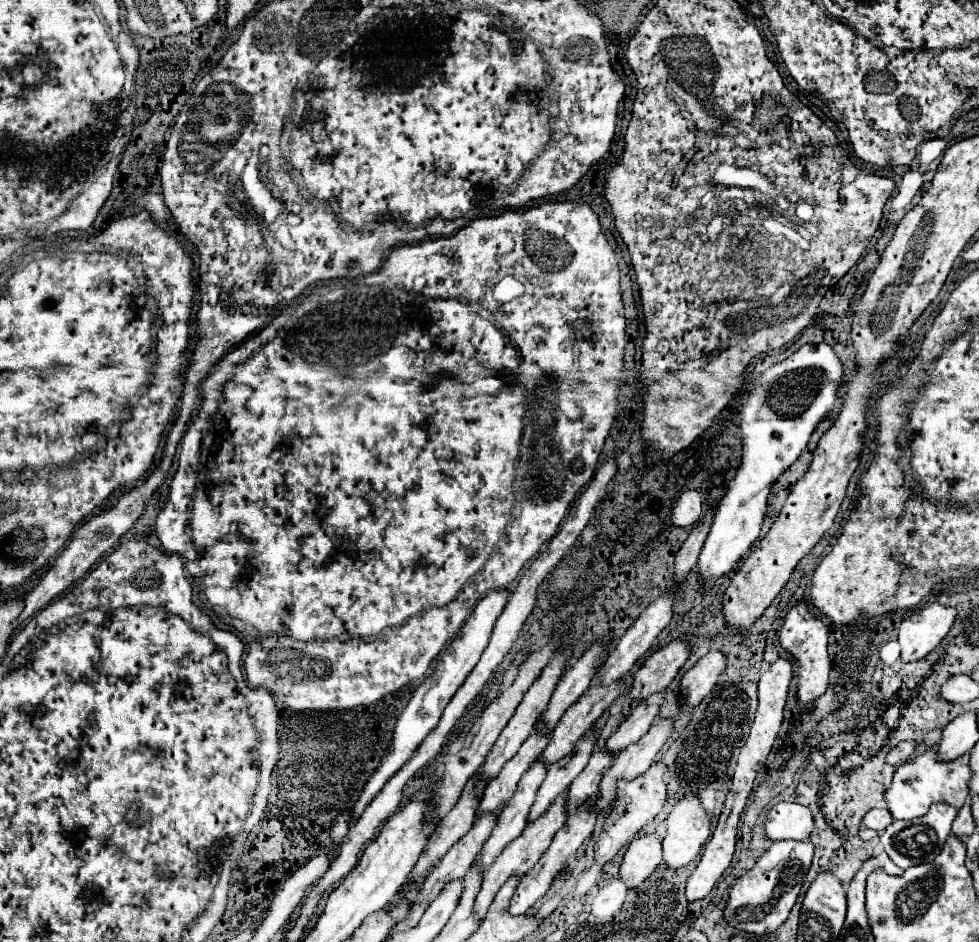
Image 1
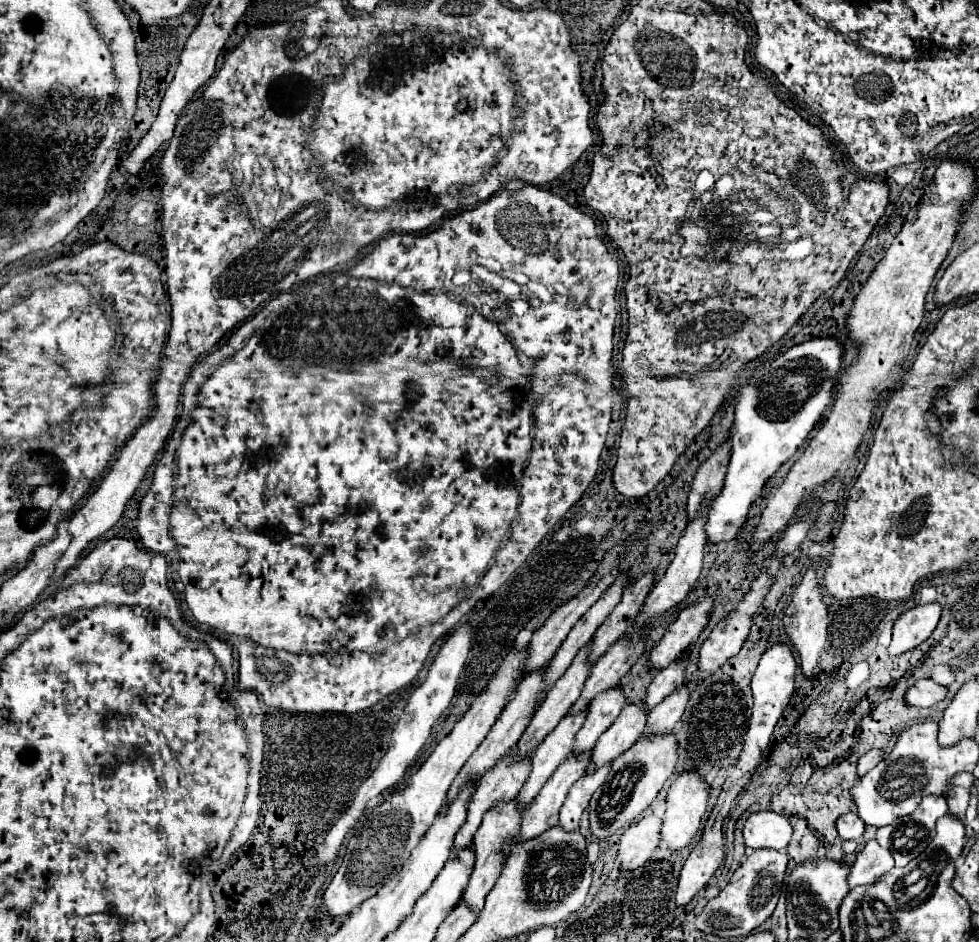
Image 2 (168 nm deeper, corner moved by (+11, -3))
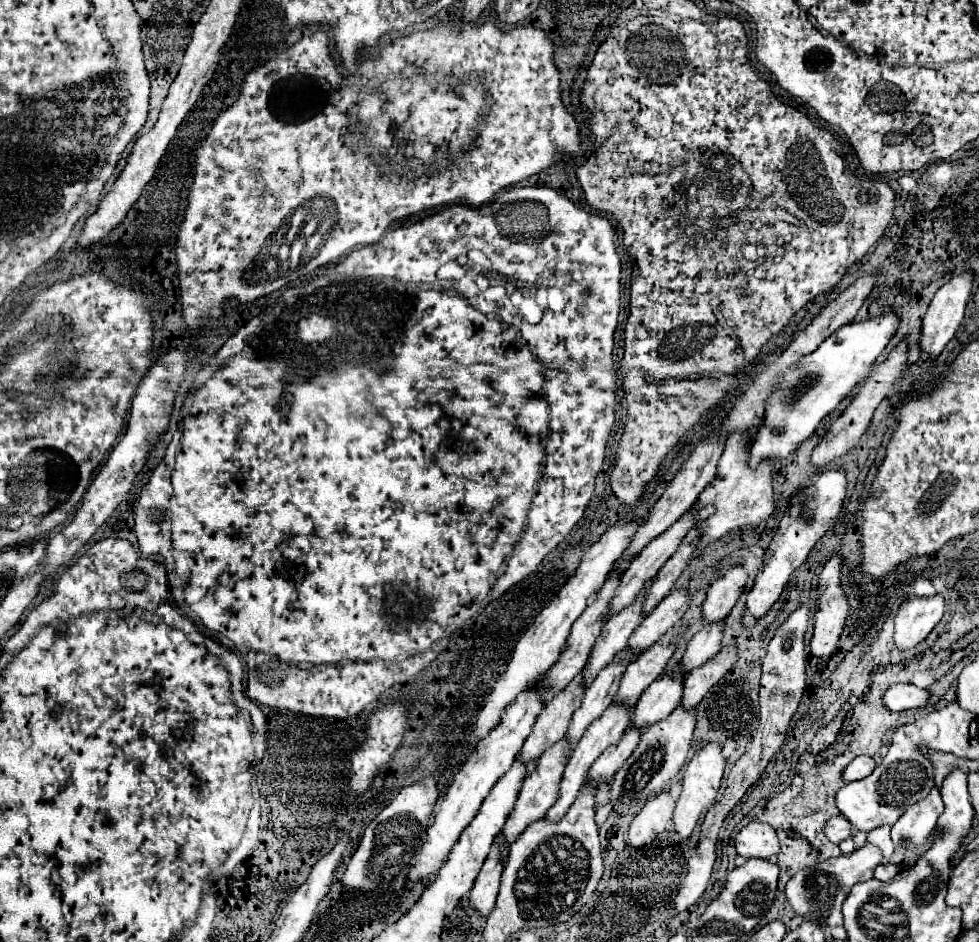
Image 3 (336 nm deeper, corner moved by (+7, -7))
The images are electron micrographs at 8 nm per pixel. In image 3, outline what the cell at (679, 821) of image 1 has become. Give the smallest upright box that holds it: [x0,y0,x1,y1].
[674,744,726,838]

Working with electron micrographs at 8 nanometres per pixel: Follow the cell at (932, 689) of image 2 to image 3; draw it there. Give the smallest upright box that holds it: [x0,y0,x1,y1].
[882,684,930,712]

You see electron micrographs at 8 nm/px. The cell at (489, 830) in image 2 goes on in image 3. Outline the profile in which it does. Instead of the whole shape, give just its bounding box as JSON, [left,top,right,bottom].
[502,740,570,854]

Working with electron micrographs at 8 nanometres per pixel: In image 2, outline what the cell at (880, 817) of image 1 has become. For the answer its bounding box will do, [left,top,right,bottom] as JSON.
[836,814,866,840]

